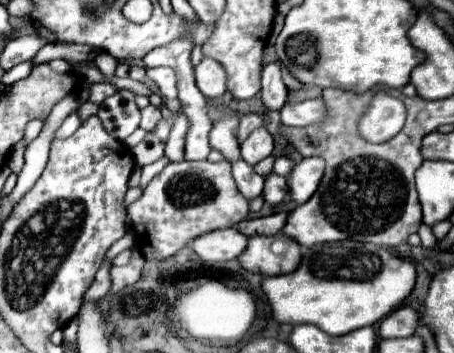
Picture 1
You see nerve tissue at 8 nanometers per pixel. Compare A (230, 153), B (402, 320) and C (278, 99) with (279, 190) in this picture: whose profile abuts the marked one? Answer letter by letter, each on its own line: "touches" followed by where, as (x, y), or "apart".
A: apart
B: apart
C: apart

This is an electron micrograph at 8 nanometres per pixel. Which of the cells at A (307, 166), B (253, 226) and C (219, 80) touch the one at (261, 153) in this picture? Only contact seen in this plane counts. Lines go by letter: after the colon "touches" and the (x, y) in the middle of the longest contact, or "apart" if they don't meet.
A: apart
B: apart
C: apart

